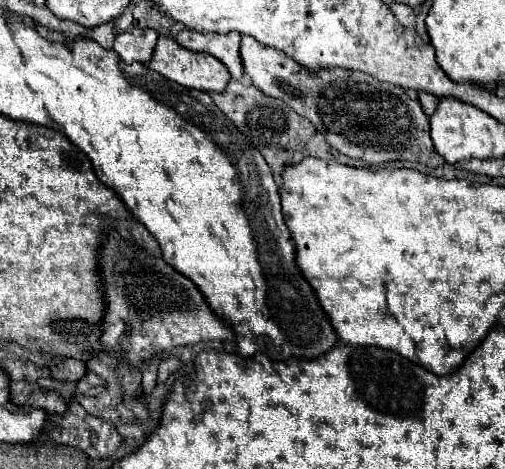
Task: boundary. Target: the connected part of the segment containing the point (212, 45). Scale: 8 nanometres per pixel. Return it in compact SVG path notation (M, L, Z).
M181 30L177 34L177 42L193 52L207 52L215 58L219 58L229 74L235 80L243 78L243 64L239 54L239 42L241 34L229 32L229 34L217 34L217 32L193 32L193 30Z

